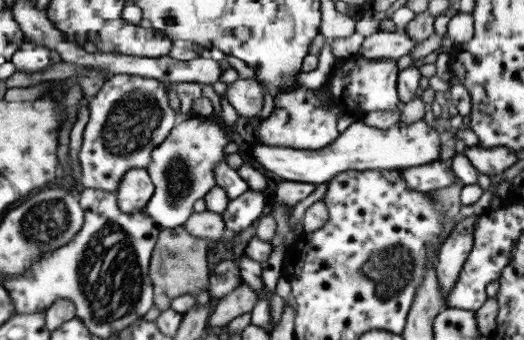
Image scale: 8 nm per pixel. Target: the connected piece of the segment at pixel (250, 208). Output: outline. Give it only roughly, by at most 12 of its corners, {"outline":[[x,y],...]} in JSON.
{"outline":[[261,191],[229,199],[223,223],[238,234],[259,218]]}

